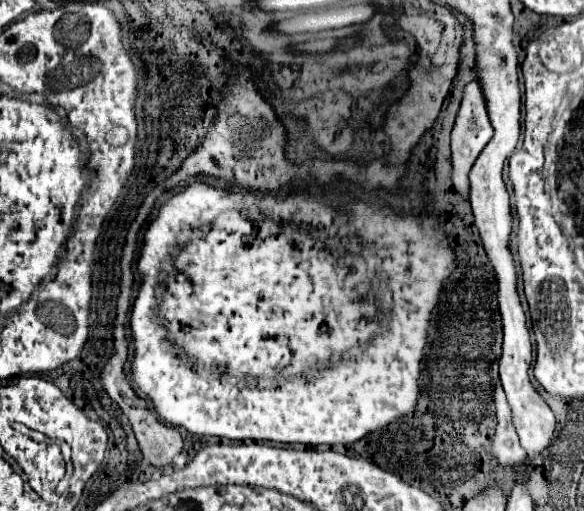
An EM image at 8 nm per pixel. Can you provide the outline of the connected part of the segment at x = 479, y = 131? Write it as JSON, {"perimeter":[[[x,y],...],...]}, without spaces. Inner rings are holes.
{"perimeter":[[[478,81],[468,83],[464,89],[464,99],[460,105],[460,111],[456,115],[456,123],[452,129],[452,183],[454,189],[468,199],[470,195],[470,181],[468,181],[468,173],[474,165],[474,161],[478,159],[480,151],[486,147],[486,143],[492,137],[492,125],[488,121],[488,113],[486,113],[486,105],[484,105],[484,95],[480,91]]]}

